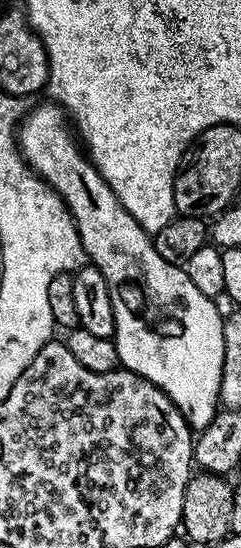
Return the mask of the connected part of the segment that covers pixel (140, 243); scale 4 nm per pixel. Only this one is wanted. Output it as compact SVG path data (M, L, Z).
M54 102L46 103L39 105L32 112L30 109L24 115L17 129L19 151L22 152L28 166L42 180L47 181L55 189L55 193L63 197L63 203L71 212L71 218L79 232L86 259L99 268L101 274L105 274L109 298L113 302L113 339L119 363L127 371L136 372L138 376L156 384L175 403L177 410L181 410L192 429L208 428L215 413L221 408L219 391L225 362L224 317L217 310L214 299L201 294L201 290L197 290L197 286L189 282L186 267L165 262L165 258L157 254L152 237L135 221L133 214L129 214L129 210L121 206L109 182L105 182L105 178L85 155L80 141L69 127L68 113Z

